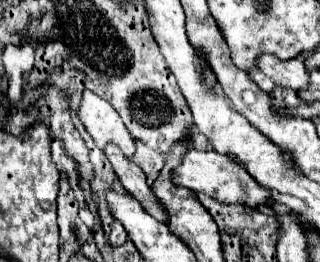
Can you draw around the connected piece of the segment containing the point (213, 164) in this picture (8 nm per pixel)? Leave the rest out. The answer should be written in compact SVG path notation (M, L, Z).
M191 148L181 166L175 170L175 176L173 176L175 184L179 186L185 186L189 188L191 192L199 194L207 194L223 204L241 204L241 206L249 206L249 208L257 208L257 206L263 206L263 204L269 204L271 200L271 192L263 186L257 184L257 180L253 176L249 176L239 164L235 164L229 156L223 156L215 150L207 150L207 152L199 152L195 148Z

